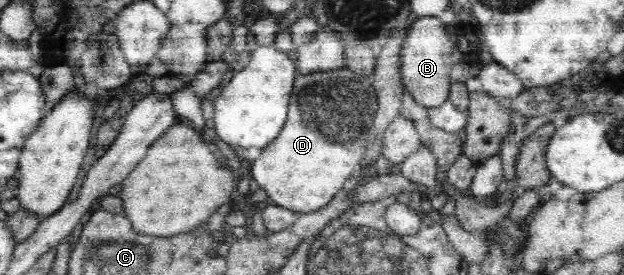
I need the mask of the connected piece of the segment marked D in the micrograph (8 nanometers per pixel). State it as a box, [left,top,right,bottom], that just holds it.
[250,68,378,215]

